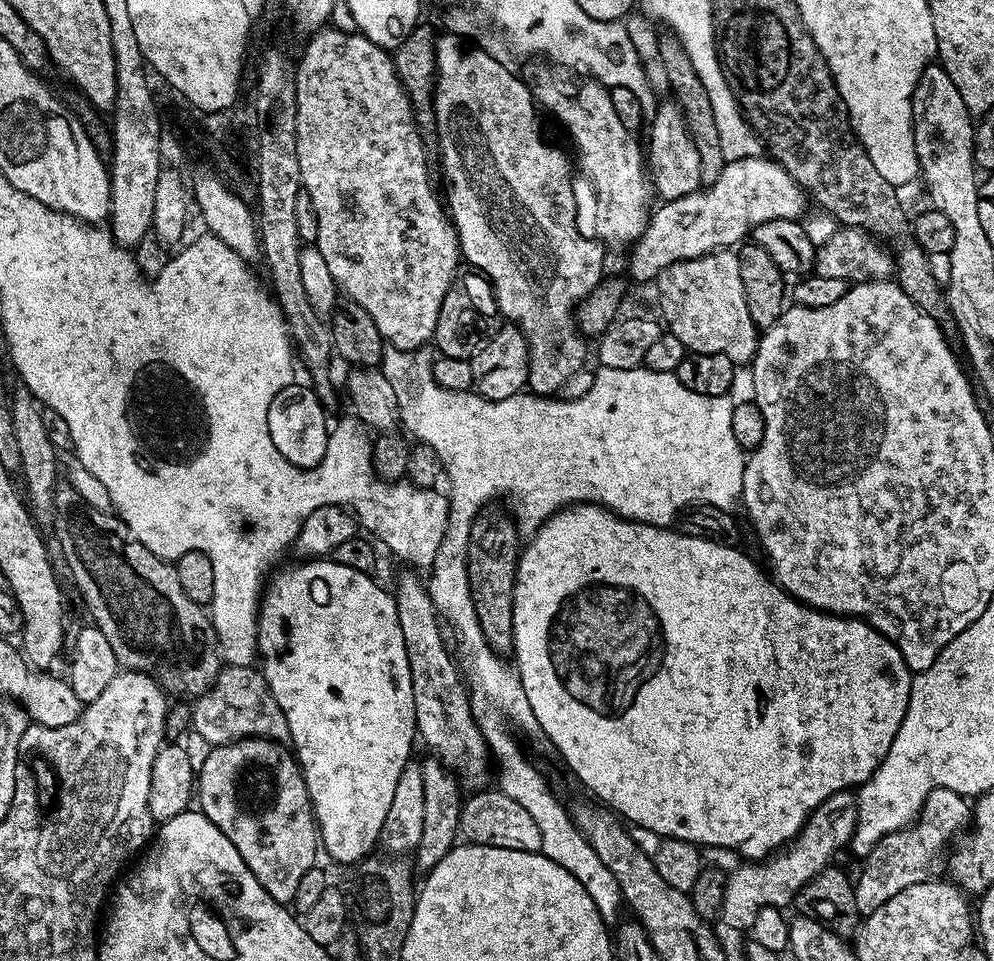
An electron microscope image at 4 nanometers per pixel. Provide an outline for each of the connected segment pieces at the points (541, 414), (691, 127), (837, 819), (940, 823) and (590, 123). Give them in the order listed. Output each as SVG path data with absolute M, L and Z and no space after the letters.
M385 347L382 371L386 382L390 382L390 387L394 389L394 398L398 398L400 424L405 428L403 431L413 441L436 451L446 484L447 480L449 484L449 488L446 488L448 525L438 546L438 554L434 554L430 569L432 577L426 580L428 593L441 621L445 625L452 624L452 632L456 635L454 650L466 677L472 716L488 743L495 771L496 768L500 771L499 790L514 798L530 814L538 826L540 851L544 856L558 862L562 870L570 870L570 874L574 874L574 878L586 886L586 894L594 898L598 914L602 914L606 922L612 922L622 909L620 887L614 874L610 874L602 858L594 854L584 835L573 824L569 809L560 805L559 798L548 789L543 774L524 757L523 750L516 745L508 729L508 720L520 728L535 729L537 723L519 672L503 655L492 652L475 617L470 582L467 581L467 542L476 516L483 513L489 507L487 504L499 496L508 499L515 525L524 534L535 532L554 513L574 504L599 504L601 508L608 509L624 520L661 526L671 525L682 509L689 508L691 504L709 504L732 512L742 496L746 463L746 453L738 446L738 438L734 438L733 433L734 400L731 395L694 394L694 390L686 390L686 386L678 382L675 372L658 373L645 366L624 370L597 367L590 390L573 400L541 398L527 391L505 400L488 400L485 396L477 396L472 390L455 392L436 384L432 373L434 360L426 353L424 350L399 352L394 347Z
M674 34L660 36L659 53L662 54L663 66L669 75L670 96L680 108L684 119L684 129L694 142L694 150L698 150L698 158L702 162L702 181L705 185L713 184L726 163L722 154L722 142L718 139L718 122L714 122L714 106L710 106L710 94L706 94L706 86L702 86L702 78L686 55L686 46Z
M851 791L830 794L826 802L808 815L804 829L783 850L763 862L744 862L724 881L724 901L720 916L732 928L751 929L754 918L763 908L787 909L796 896L823 868L829 867L834 854L845 851L852 843L858 822L856 798Z
M945 787L932 788L915 824L894 834L884 835L875 844L874 850L863 857L862 868L853 883L855 902L861 917L869 916L908 886L937 877L944 868L944 848L948 840L953 841L965 831L971 820L972 808L965 797Z
M540 76L534 83L534 95L536 103L544 108L550 115L556 116L556 120L572 135L572 144L576 147L575 159L578 168L588 175L592 188L596 191L596 224L600 227L599 239L605 245L625 244L631 246L636 243L648 224L648 217L653 211L654 189L650 183L649 173L646 171L646 156L636 145L637 137L618 122L618 113L614 110L614 102L610 102L610 91L603 84L584 82L581 88L556 88L556 80L552 76Z

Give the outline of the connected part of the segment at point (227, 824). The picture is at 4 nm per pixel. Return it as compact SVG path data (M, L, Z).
M253 738L215 745L198 773L198 808L218 830L222 830L222 834L226 834L226 838L230 838L230 842L234 842L234 850L242 854L242 862L246 862L254 878L258 878L266 894L279 904L291 902L302 874L317 867L318 829L312 815L312 803L295 755L283 743Z

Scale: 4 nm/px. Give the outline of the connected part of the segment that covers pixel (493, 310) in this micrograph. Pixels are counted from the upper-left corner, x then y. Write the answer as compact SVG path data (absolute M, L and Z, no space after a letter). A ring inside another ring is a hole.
M475 270L461 271L452 281L450 290L446 290L446 298L442 302L442 310L438 314L438 326L434 337L434 345L441 357L468 360L476 355L484 343L502 327L500 308L496 305L496 295L492 292L492 284Z

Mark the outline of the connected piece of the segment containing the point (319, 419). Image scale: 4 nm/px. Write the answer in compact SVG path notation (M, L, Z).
M299 382L287 384L276 395L268 411L268 432L270 442L274 442L278 454L282 454L286 462L290 462L295 468L310 469L318 466L318 462L322 462L330 437L328 437L328 420L324 417L325 405L317 398L316 389L307 383L304 384Z

